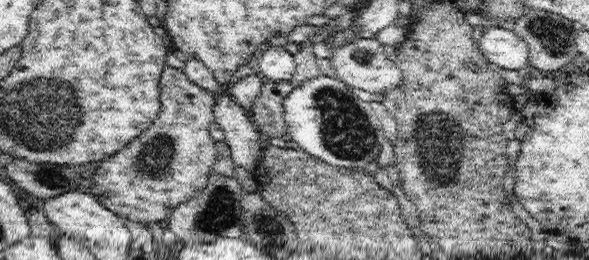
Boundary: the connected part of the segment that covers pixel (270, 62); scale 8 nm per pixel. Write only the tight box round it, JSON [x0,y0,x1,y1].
[259,45,296,82]

